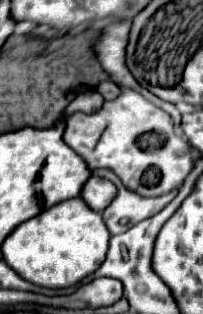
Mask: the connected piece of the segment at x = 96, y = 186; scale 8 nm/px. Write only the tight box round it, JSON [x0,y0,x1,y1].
[82,176,116,212]

